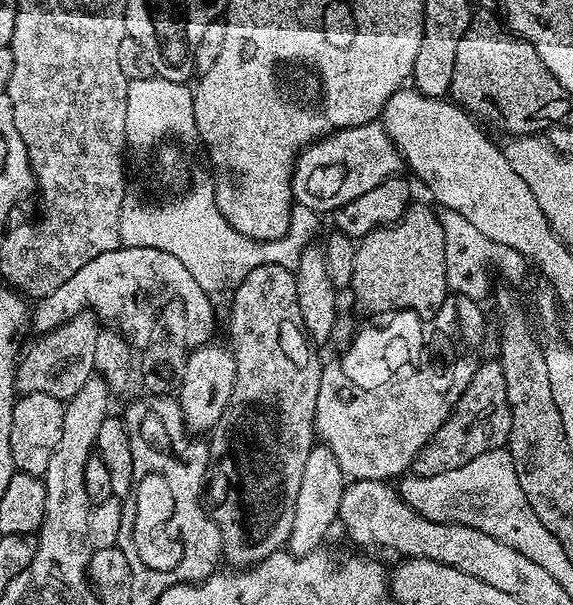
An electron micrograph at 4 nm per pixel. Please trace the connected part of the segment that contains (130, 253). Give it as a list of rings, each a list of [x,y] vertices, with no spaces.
[[[119,246],[108,250],[108,254],[99,254],[92,262],[80,266],[60,290],[52,290],[52,294],[41,297],[38,304],[33,305],[29,322],[35,333],[51,332],[64,322],[76,318],[82,312],[93,312],[99,321],[116,326],[117,330],[134,346],[145,346],[155,339],[154,331],[158,328],[158,319],[162,316],[162,324],[175,341],[181,342],[187,349],[199,348],[201,344],[209,344],[214,336],[214,304],[211,293],[200,290],[196,278],[188,274],[184,262],[179,262],[173,254],[164,254],[164,250],[152,250],[148,246]]]

